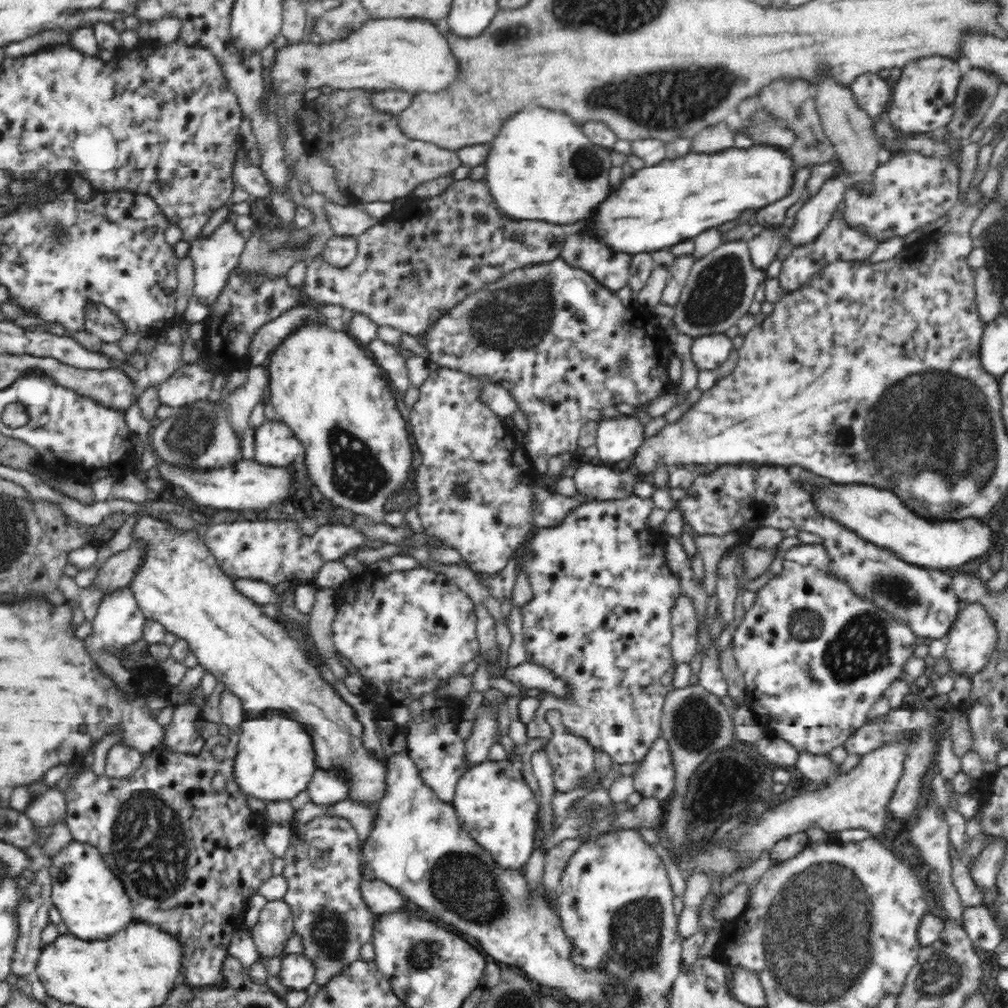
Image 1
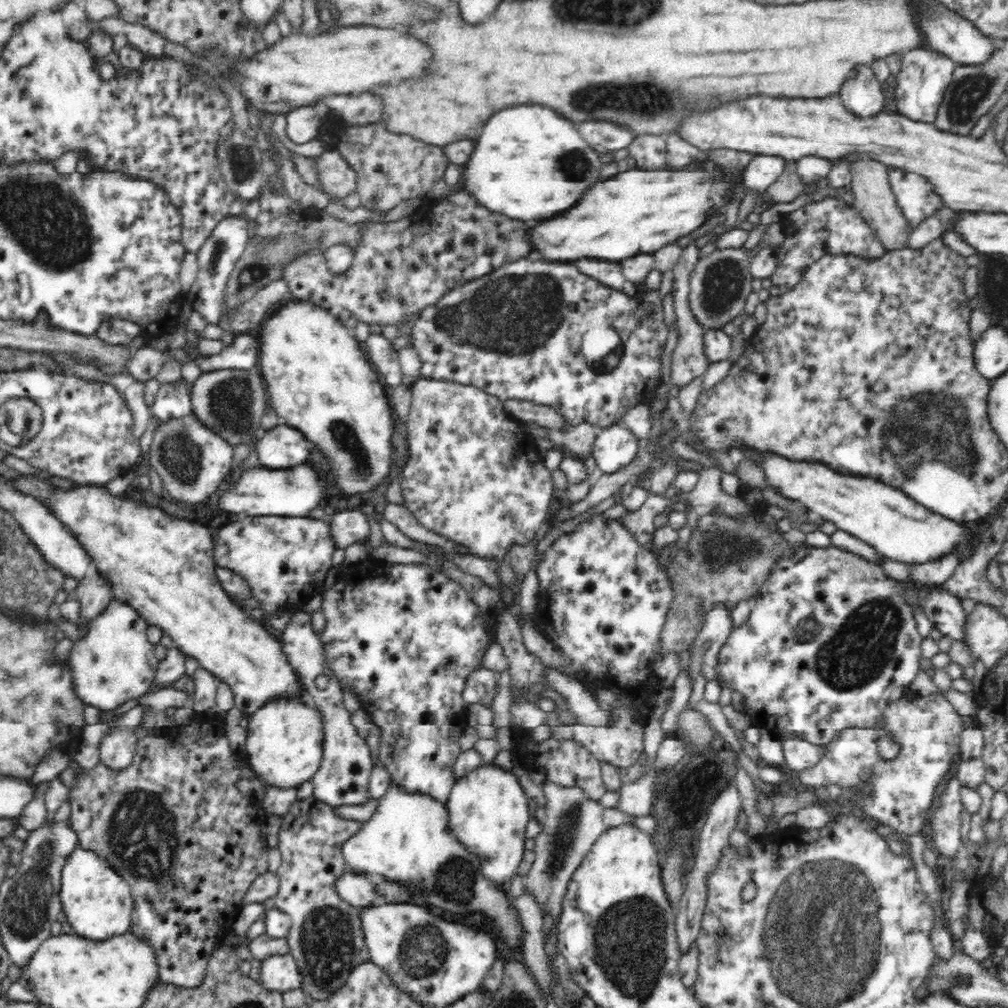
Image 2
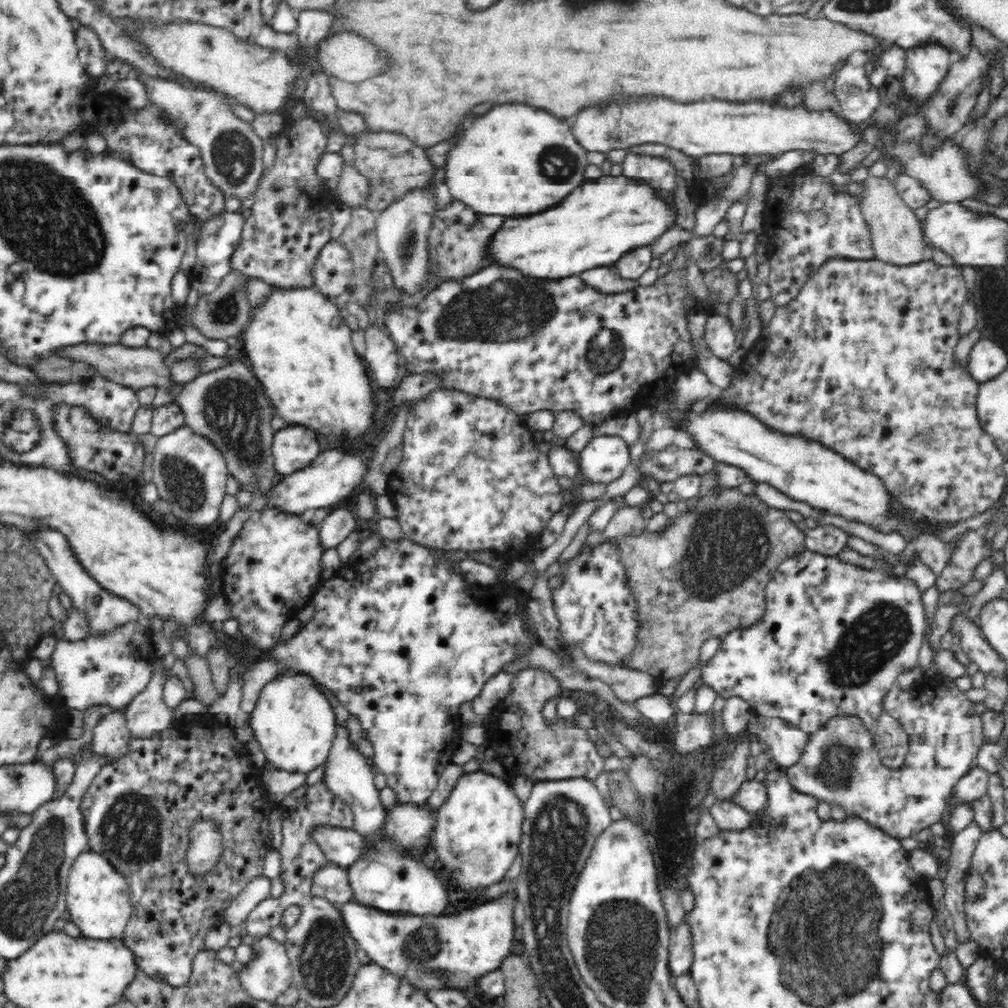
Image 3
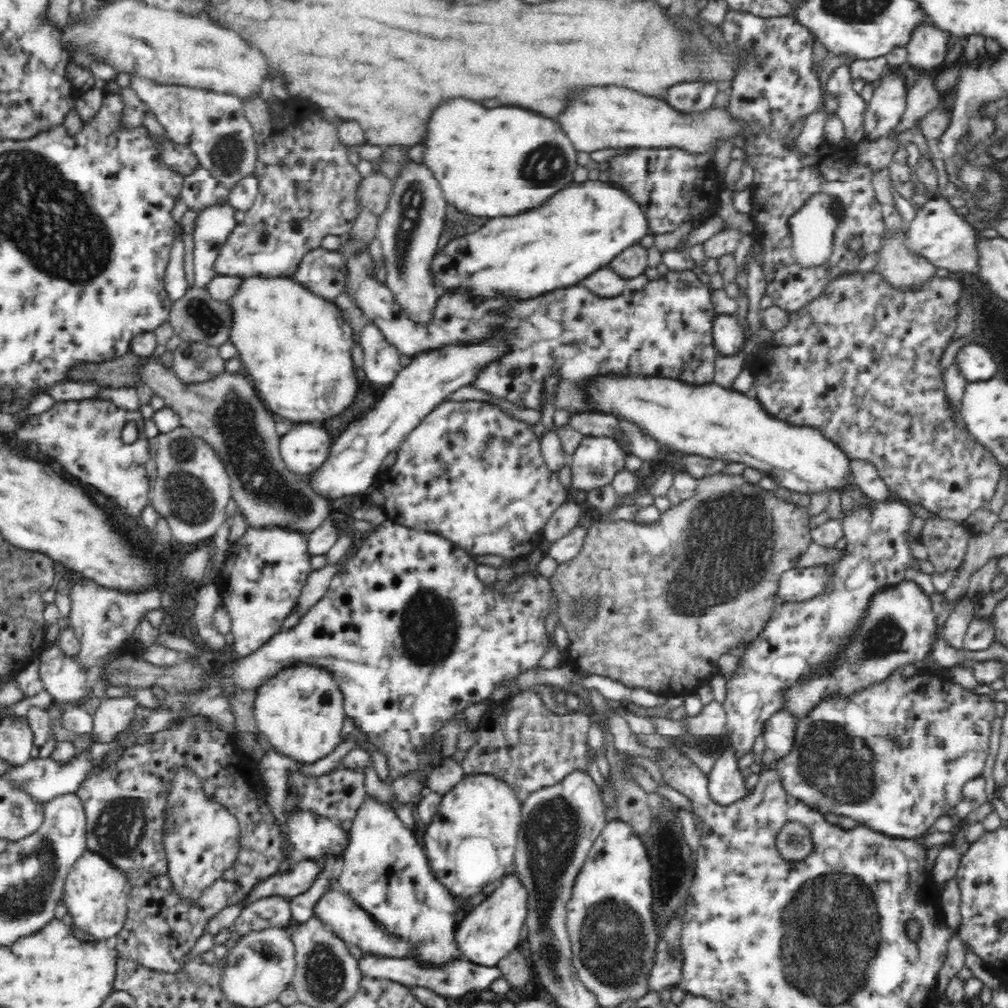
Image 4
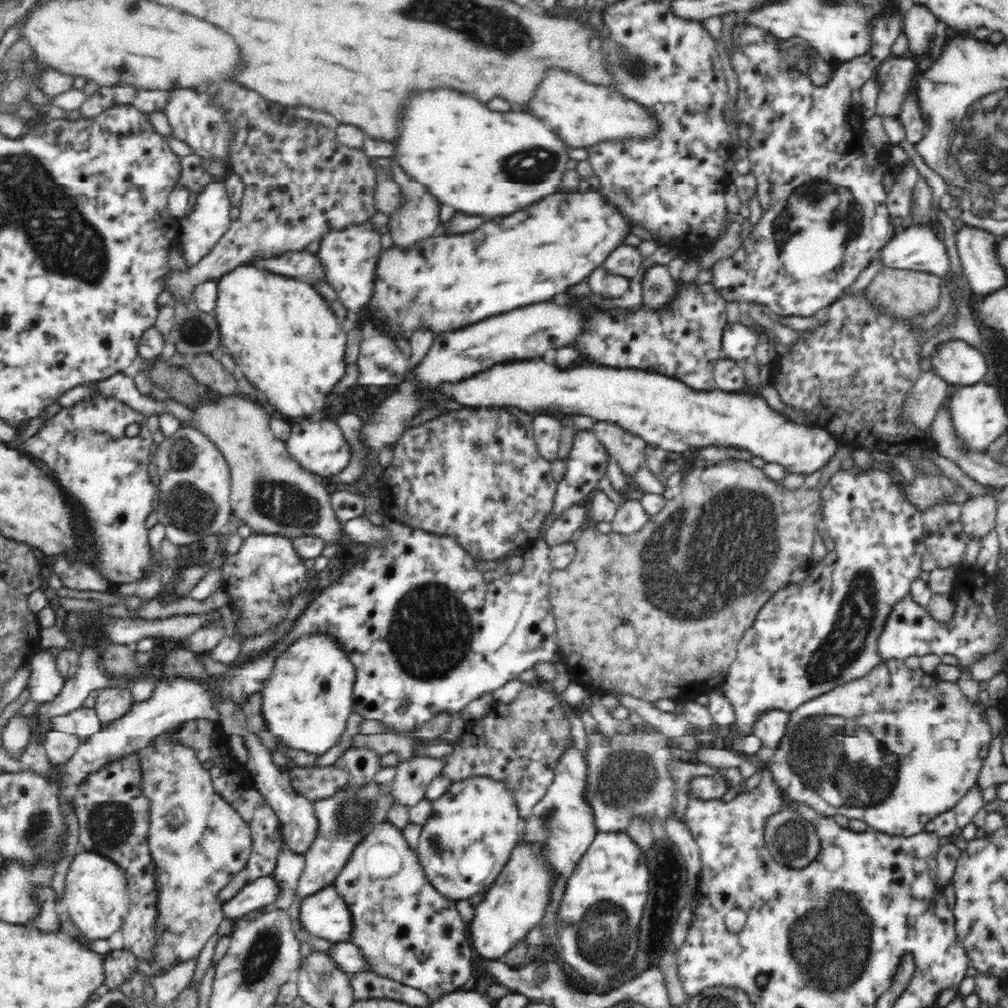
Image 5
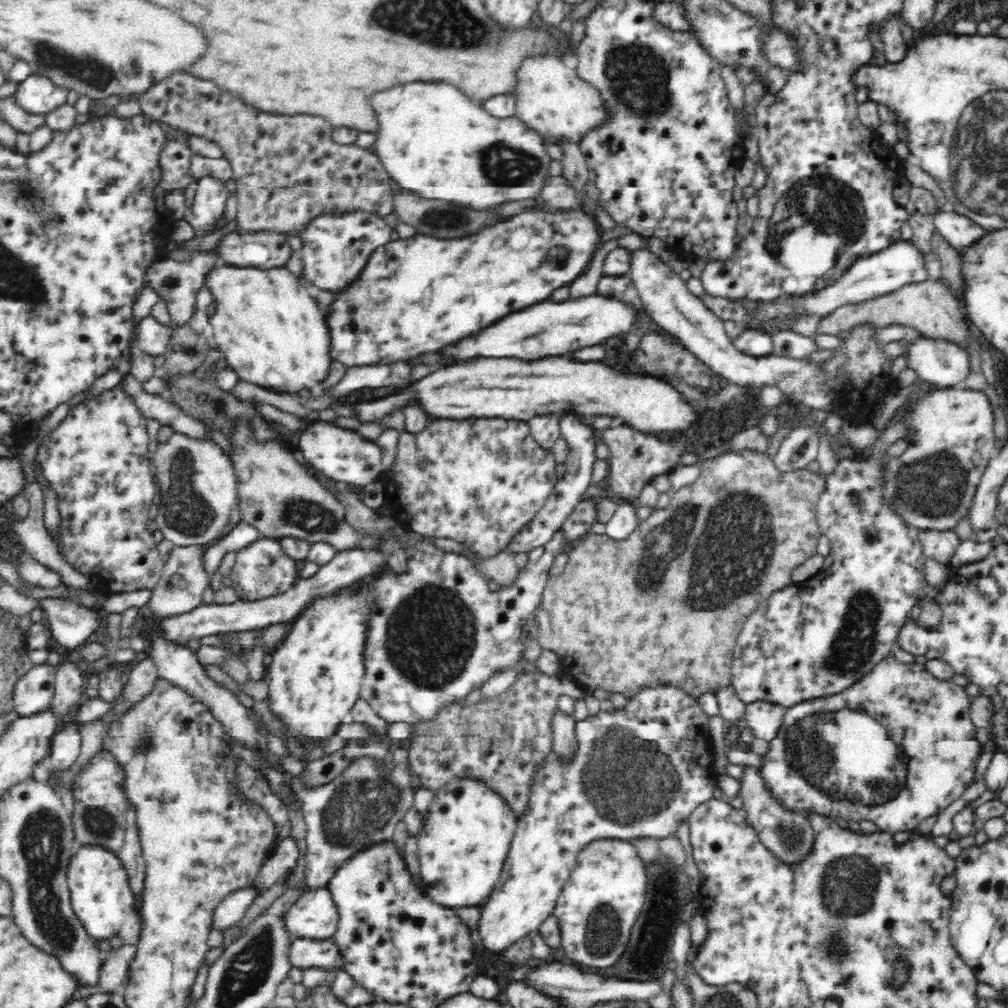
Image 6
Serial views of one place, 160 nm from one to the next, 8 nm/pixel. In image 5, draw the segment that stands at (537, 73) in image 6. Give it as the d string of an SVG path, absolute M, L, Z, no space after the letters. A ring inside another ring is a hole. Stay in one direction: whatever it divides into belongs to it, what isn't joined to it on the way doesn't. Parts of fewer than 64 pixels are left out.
M548 68L540 80L540 86L534 90L532 100L526 102L534 118L541 120L567 147L588 148L603 140L650 136L654 132L655 122L646 109L636 102L618 96L610 85L592 86L584 82L578 74Z

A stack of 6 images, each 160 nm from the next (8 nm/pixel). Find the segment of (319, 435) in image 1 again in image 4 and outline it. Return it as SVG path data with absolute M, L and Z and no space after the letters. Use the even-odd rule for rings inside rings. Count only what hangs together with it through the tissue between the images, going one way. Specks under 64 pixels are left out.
M245 276L239 280L239 285L234 294L226 301L231 310L231 325L229 328L229 341L238 350L239 359L244 365L248 379L252 382L257 396L260 396L265 408L274 416L290 418L296 422L314 422L314 420L326 420L334 416L336 412L342 412L356 394L356 376L354 374L354 365L351 357L353 344L353 332L348 321L343 317L342 310L332 301L314 294L309 288L306 288L298 281L289 277L261 277Z

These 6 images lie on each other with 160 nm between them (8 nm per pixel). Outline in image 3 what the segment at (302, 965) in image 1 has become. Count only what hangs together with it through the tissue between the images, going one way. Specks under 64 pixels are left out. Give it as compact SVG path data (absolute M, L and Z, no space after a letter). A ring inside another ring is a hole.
M267 935L256 938L250 948L253 952L251 960L237 974L239 986L250 999L275 1004L276 999L290 988L293 981L293 970L286 945Z

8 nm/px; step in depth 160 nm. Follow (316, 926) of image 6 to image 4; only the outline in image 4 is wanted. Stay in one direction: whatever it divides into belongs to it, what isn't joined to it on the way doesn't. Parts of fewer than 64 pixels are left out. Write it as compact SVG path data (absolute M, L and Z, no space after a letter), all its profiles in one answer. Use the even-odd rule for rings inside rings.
M334 888L329 889L318 902L314 905L313 916L315 920L330 929L338 939L343 940L346 944L358 946L360 950L374 952L378 955L394 958L409 958L409 947L394 935L387 935L376 927L370 915L364 912L354 901L345 893L336 891Z

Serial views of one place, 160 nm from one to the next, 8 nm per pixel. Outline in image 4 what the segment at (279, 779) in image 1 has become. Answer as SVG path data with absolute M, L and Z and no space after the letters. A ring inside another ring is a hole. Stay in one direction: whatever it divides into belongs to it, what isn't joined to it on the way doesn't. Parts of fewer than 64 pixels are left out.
M298 663L280 670L257 688L253 711L258 730L268 738L273 749L303 765L328 756L342 740L342 726L346 720L344 693L333 672L324 665Z

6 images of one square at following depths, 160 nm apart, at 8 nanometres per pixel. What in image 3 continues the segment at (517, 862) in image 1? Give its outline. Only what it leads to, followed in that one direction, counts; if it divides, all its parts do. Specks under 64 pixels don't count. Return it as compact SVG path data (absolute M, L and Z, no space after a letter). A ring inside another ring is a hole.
M484 770L462 774L457 778L450 796L440 806L436 814L432 832L431 847L436 850L442 868L448 872L452 882L464 892L474 892L500 883L508 866L518 856L521 835L523 802L518 799L510 782L500 779Z

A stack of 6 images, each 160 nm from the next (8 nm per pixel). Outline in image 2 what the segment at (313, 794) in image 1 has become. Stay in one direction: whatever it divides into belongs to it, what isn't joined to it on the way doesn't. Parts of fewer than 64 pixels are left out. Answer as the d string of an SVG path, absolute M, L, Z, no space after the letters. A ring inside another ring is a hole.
M292 612L279 641L282 652L303 682L304 699L318 707L324 719L325 747L320 768L312 778L313 794L317 799L335 807L362 806L370 798L368 782L376 763L370 758L370 749L365 739L356 733L356 726L350 720L350 713L343 701L344 694L336 682L336 677L325 665L324 649L318 635L312 629L310 617L308 612Z

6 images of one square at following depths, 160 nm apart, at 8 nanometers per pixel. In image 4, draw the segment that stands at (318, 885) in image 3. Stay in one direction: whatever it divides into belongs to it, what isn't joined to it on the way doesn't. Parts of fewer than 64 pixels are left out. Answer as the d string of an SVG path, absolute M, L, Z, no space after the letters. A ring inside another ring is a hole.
M300 859L290 871L274 874L258 882L242 900L242 906L250 906L264 898L282 897L290 902L292 898L310 888L319 867L316 860Z

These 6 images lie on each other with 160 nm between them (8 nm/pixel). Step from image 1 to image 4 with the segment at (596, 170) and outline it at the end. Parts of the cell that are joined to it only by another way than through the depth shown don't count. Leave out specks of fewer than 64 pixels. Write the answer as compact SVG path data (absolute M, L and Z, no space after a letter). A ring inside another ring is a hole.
M466 98L444 100L428 118L426 136L423 134L420 140L423 145L421 163L434 176L434 181L438 180L448 205L483 218L514 216L536 208L554 192L562 190L562 184L568 184L574 176L578 166L577 150L558 126L550 117L542 118L522 108L484 108Z

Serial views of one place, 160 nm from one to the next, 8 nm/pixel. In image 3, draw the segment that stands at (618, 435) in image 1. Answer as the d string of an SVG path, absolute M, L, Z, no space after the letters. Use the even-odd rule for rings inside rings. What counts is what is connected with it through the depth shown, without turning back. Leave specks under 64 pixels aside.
M599 434L575 457L582 476L592 484L616 482L631 462L629 447L622 438Z

